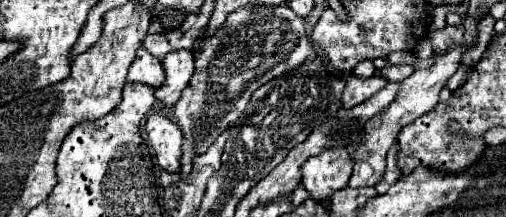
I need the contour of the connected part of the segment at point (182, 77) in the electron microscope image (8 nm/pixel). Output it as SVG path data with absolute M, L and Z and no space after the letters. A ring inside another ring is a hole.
M187 49L171 51L163 59L163 71L165 71L165 83L155 91L155 97L163 107L173 107L179 101L179 95L183 93L195 71L193 53Z

